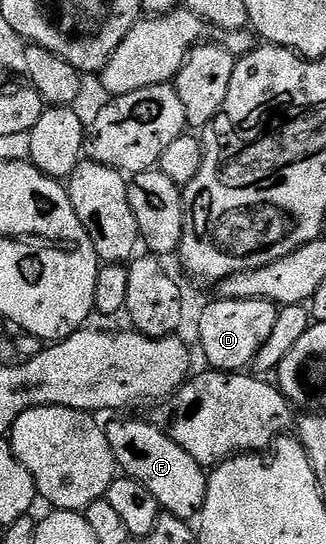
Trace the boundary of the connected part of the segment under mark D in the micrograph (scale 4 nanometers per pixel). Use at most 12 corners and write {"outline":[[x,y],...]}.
{"outline":[[217,297],[200,314],[211,369],[244,372],[278,307]]}

